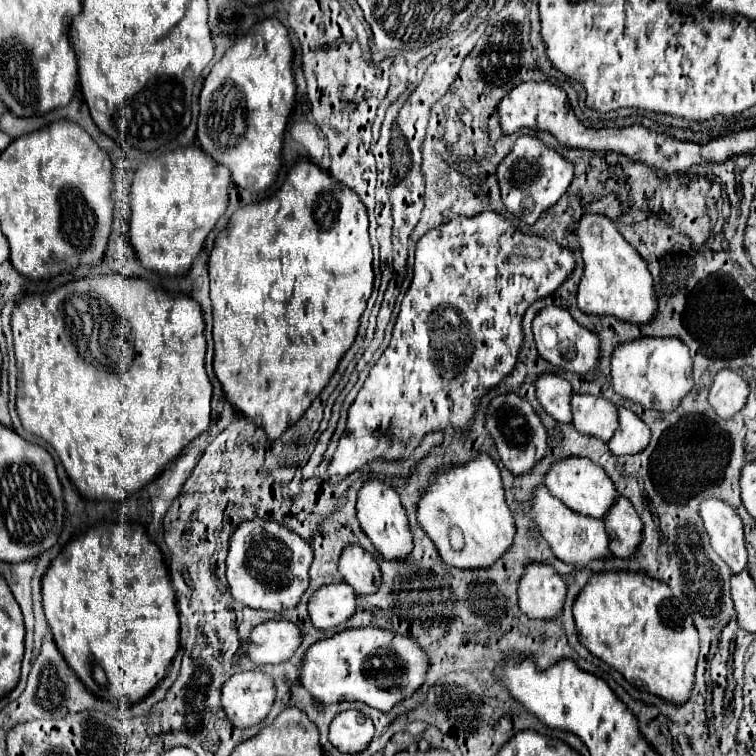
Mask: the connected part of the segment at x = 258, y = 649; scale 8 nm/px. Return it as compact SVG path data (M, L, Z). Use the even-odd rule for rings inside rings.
M267 620L255 626L245 642L245 656L251 664L279 664L285 662L301 644L301 632L287 620Z

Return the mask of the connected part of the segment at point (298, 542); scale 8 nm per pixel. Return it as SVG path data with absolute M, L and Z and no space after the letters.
M247 520L241 522L229 538L227 582L237 602L251 608L281 612L299 604L309 584L311 562L311 546L287 526L273 520Z

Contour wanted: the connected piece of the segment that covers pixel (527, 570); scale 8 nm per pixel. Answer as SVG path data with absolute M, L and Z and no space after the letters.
M531 562L523 566L517 596L519 608L527 618L553 618L561 612L565 600L565 580L551 564Z

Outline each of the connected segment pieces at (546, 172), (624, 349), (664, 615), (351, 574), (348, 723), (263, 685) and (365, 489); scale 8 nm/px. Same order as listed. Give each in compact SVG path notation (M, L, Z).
M521 136L515 142L513 150L497 166L495 176L507 212L513 214L523 224L531 226L545 210L549 210L565 194L567 186L573 180L573 164L563 160L555 150L545 148L541 140L533 136Z
M643 336L635 342L623 342L611 354L611 384L613 390L643 408L671 412L681 398L693 388L689 348L679 338L653 338Z
M595 572L573 602L573 618L581 644L597 658L613 666L639 690L647 690L667 702L681 704L689 698L699 656L699 638L691 616L673 606L673 594L665 582L643 572Z
M351 544L343 548L339 556L337 570L343 582L353 586L357 594L371 594L375 592L375 584L381 580L377 562L371 554L367 554L361 546Z
M347 710L333 718L329 742L341 752L361 752L373 738L373 722L359 710Z
M241 672L231 676L221 688L221 706L231 726L257 726L271 710L275 684L263 672Z
M371 478L367 480L361 490L357 492L357 504L355 504L355 518L361 526L361 530L369 536L369 540L375 544L377 552L383 554L383 558L407 558L411 552L411 532L407 528L405 510L401 508L397 492L383 480Z

